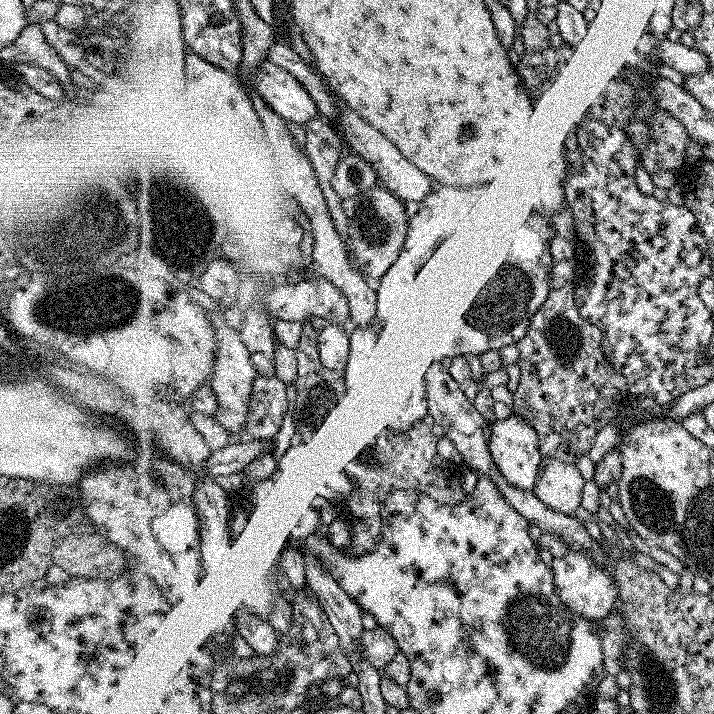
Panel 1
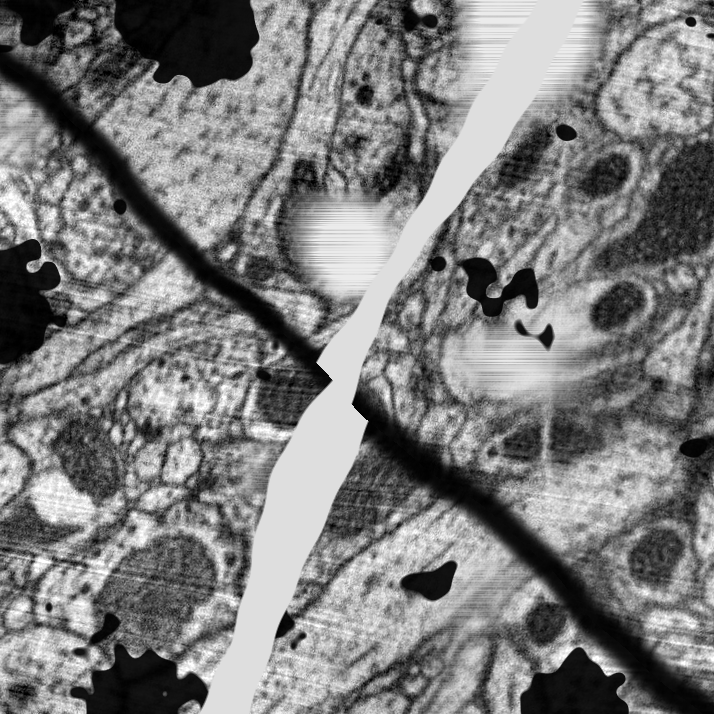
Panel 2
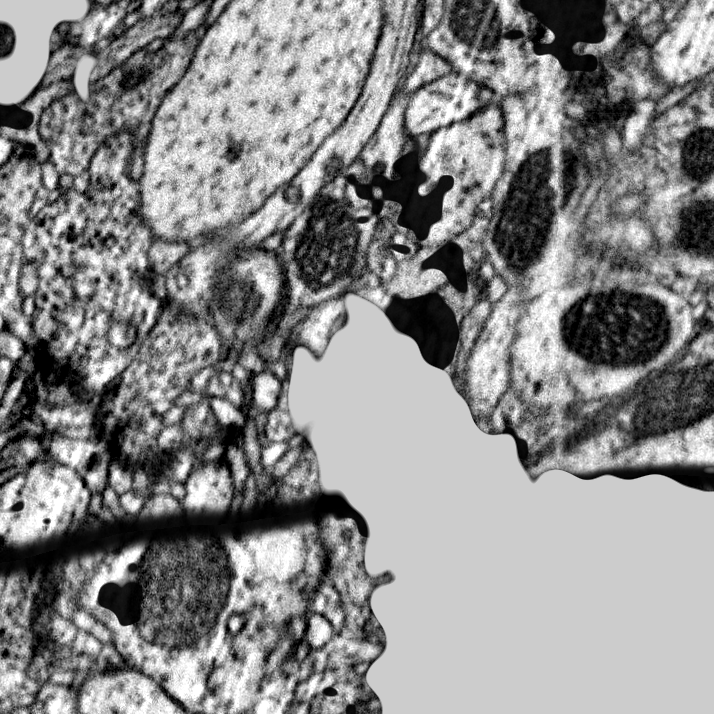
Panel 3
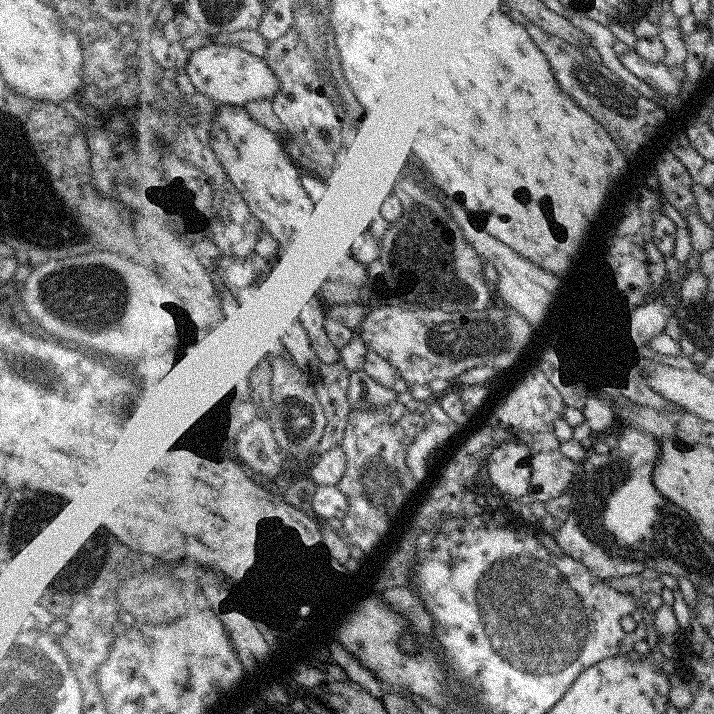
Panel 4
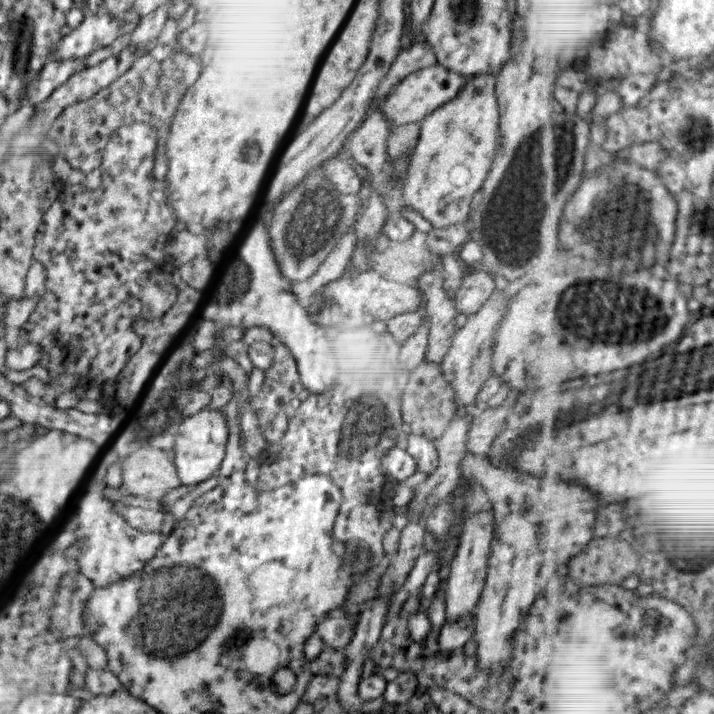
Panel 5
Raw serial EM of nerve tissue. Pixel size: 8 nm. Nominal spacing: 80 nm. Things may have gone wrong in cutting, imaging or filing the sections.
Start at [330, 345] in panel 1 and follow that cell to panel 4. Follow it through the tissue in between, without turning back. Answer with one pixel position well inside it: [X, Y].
[379, 369]

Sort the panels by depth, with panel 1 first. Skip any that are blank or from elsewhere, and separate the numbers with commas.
1, 5, 3, 4, 2

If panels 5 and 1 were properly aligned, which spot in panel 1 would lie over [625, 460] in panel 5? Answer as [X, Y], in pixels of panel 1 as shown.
[68, 454]

